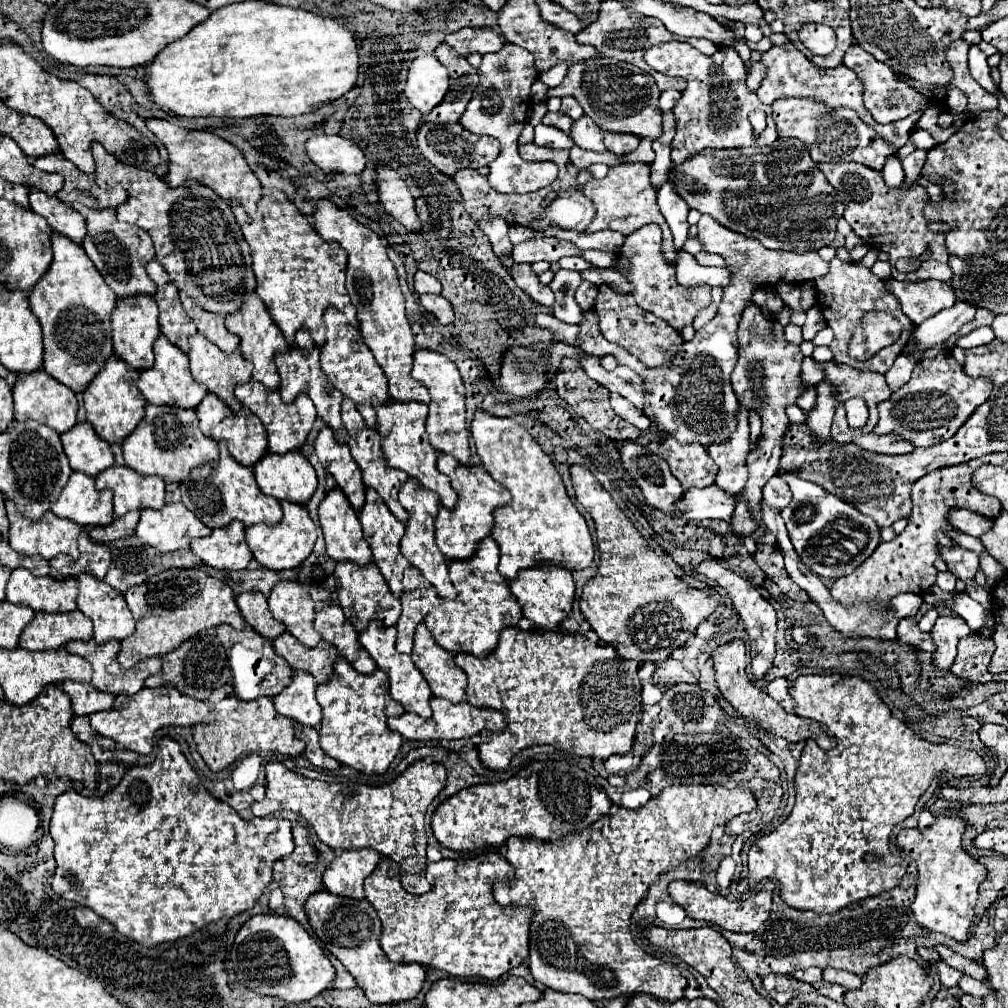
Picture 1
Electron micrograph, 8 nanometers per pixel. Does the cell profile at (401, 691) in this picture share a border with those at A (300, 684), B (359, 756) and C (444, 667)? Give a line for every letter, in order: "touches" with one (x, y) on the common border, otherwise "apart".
A: apart
B: touches (397, 700)
C: touches (421, 674)

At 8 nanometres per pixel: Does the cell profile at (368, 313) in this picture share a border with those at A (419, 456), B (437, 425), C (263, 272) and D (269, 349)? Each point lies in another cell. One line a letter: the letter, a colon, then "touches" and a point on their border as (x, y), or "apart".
A: touches (407, 402)
B: touches (416, 380)
C: touches (345, 271)
D: apart

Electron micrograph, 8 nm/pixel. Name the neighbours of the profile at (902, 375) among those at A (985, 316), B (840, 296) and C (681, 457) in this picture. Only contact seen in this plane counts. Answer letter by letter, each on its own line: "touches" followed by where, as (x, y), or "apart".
A: apart
B: touches (893, 361)
C: apart

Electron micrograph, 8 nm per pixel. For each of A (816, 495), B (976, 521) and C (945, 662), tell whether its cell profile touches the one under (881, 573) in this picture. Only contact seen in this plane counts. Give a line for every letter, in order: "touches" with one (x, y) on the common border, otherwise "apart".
A: touches (856, 566)
B: touches (969, 510)
C: apart

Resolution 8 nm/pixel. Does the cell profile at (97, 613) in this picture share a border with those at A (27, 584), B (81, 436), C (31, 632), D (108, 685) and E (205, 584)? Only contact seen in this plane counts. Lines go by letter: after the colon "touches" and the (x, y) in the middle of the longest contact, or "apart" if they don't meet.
A: touches (77, 593)
B: apart
C: touches (89, 620)
D: touches (105, 641)
E: touches (131, 616)

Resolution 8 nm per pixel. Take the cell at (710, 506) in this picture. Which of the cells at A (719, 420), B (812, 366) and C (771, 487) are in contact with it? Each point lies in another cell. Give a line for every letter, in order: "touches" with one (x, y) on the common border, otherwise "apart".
A: apart
B: apart
C: apart

